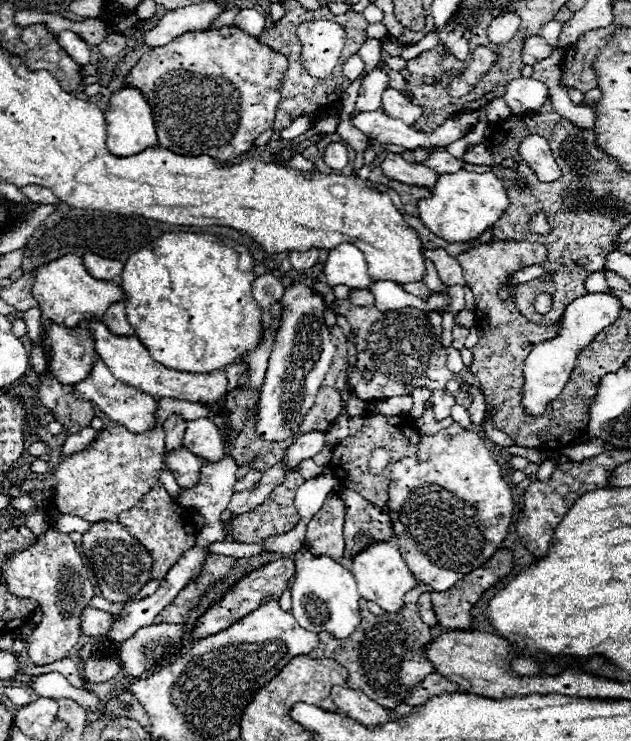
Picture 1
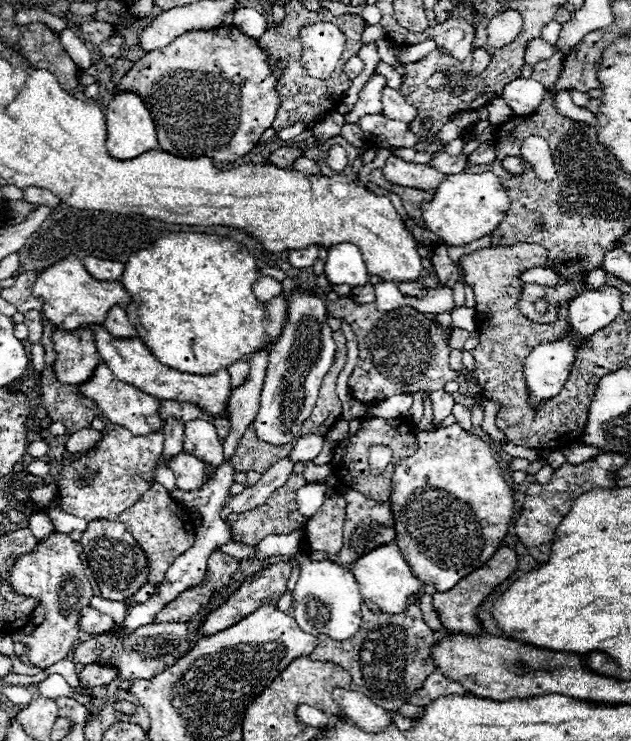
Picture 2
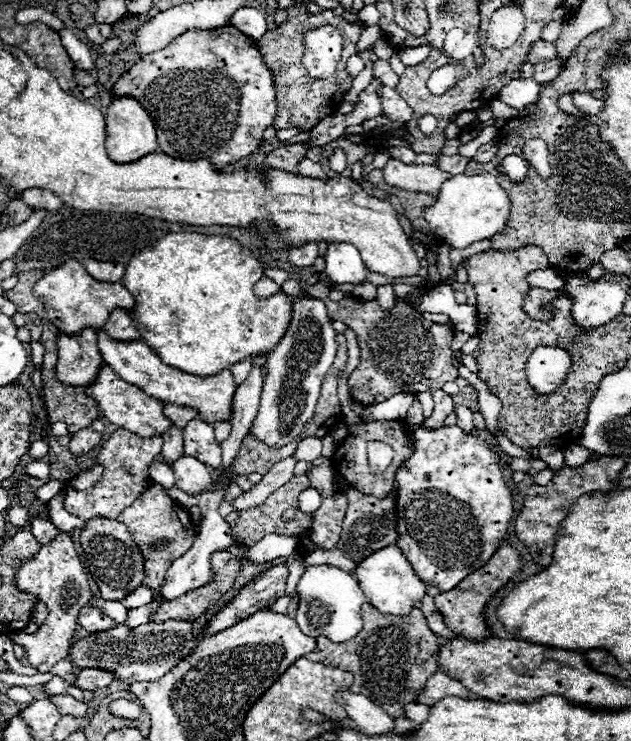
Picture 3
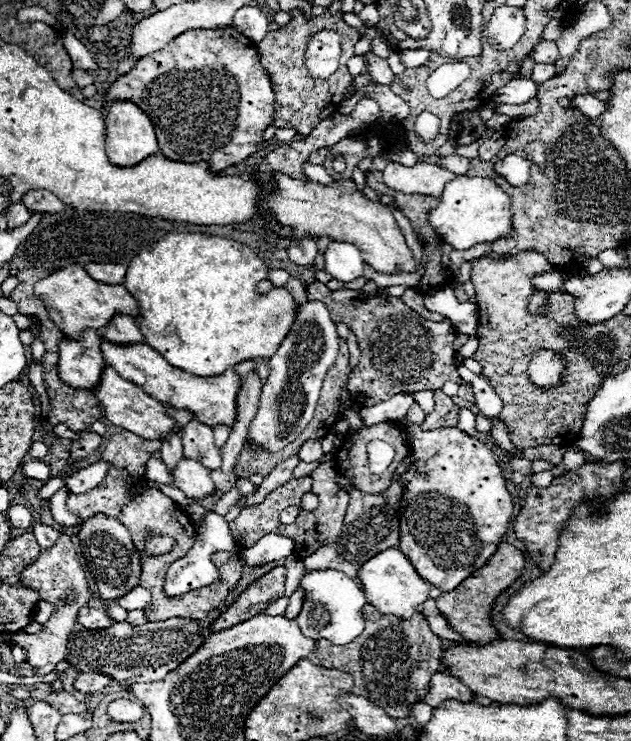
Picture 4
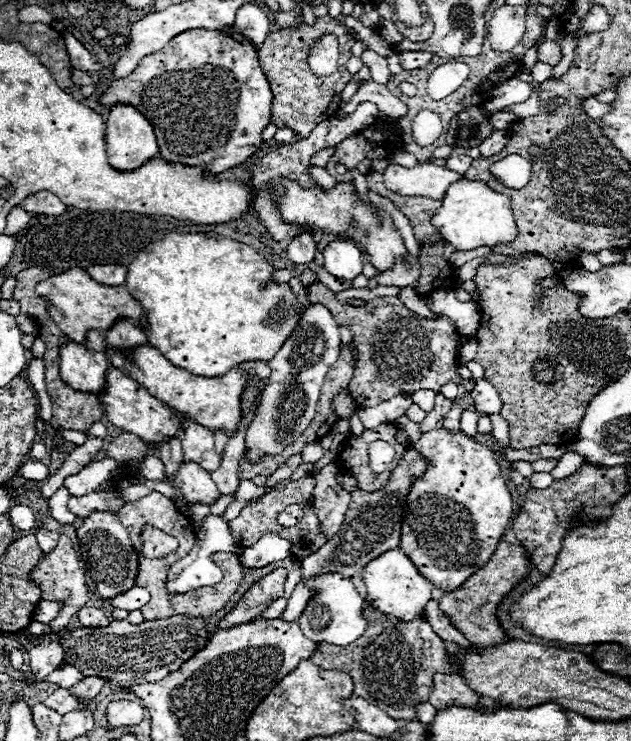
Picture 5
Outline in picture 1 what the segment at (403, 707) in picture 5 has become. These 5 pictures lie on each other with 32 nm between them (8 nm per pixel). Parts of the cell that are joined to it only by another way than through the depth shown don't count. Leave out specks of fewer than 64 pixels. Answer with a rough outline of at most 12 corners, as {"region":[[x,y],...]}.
{"region":[[416,604],[346,638],[320,632],[310,658],[334,658],[348,686],[394,708],[434,672]]}

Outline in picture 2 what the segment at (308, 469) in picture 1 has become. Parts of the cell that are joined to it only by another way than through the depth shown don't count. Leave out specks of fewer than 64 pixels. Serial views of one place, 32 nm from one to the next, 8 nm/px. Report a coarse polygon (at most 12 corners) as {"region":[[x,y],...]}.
{"region":[[304,462],[308,482],[320,482],[332,472],[330,464]]}

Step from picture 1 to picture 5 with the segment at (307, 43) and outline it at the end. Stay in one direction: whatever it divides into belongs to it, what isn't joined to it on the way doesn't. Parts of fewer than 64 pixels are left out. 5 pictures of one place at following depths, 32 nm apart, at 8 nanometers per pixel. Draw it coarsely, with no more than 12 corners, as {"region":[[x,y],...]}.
{"region":[[324,34],[312,44],[308,66],[316,76],[338,68],[338,38]]}

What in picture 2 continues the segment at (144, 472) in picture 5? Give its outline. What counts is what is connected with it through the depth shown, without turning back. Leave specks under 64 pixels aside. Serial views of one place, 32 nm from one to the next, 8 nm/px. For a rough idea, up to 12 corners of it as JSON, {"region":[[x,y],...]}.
{"region":[[160,466],[154,476],[168,492],[176,490],[176,478],[168,466]]}

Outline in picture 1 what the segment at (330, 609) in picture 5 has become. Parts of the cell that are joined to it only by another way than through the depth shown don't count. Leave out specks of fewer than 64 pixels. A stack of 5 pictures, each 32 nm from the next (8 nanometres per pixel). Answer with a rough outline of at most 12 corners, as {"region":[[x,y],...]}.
{"region":[[294,554],[292,614],[310,632],[346,638],[360,624],[348,568]]}

